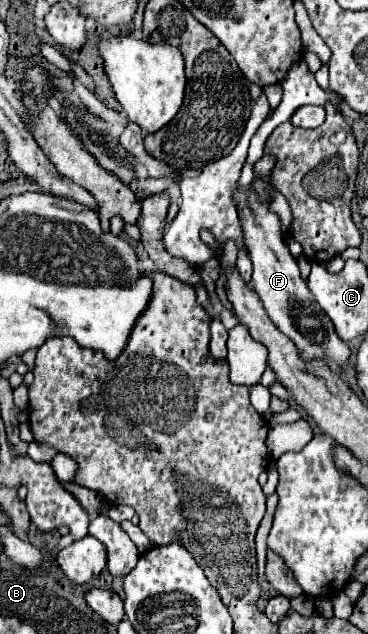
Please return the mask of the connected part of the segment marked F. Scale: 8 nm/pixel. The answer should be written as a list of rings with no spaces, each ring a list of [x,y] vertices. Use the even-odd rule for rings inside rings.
[[[250,188],[250,196],[246,198],[242,190],[236,190],[236,204],[240,208],[242,226],[244,226],[244,244],[250,252],[250,260],[254,266],[252,274],[252,288],[260,296],[270,320],[282,330],[298,348],[300,358],[304,362],[312,360],[326,360],[334,362],[338,366],[348,364],[350,360],[350,346],[336,334],[332,320],[320,310],[318,302],[314,302],[312,292],[300,278],[300,270],[296,264],[296,258],[290,254],[288,246],[282,238],[280,218],[276,214],[268,212],[266,202],[260,202]]]

